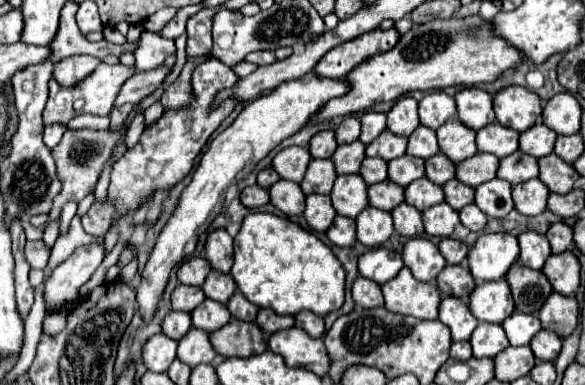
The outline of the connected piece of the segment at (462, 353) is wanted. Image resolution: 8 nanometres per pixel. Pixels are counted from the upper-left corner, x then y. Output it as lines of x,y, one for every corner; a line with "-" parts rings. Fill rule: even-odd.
453,342
453,344
451,344
451,358
453,358
453,360
467,362
471,356
473,356
473,350
471,350
469,342

